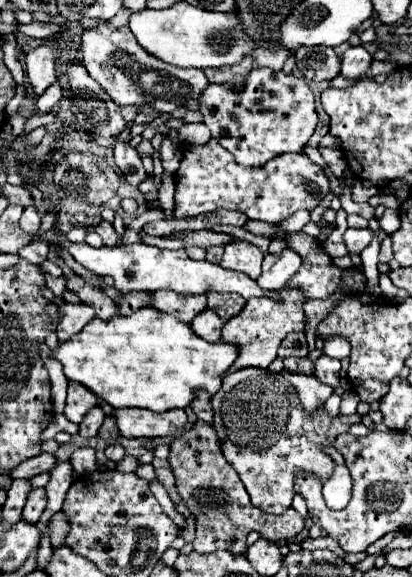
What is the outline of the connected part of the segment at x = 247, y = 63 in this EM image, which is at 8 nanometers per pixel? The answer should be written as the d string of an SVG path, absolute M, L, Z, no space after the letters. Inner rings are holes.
M243 58L241 64L233 64L233 66L221 66L217 70L213 68L205 68L205 76L209 78L209 82L225 82L229 86L233 86L233 90L241 90L245 76L249 74L249 70L253 68L253 58Z

